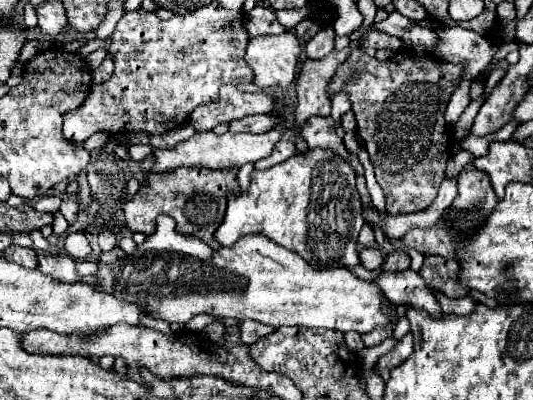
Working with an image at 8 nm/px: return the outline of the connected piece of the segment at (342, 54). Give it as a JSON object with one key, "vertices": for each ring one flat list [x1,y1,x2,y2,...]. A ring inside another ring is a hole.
{"vertices":[[351,49,331,51,323,59,305,59,297,77,297,109,295,109,295,131,313,116,327,117,331,114,331,99,327,97,327,85,335,75,337,67,349,57]]}

